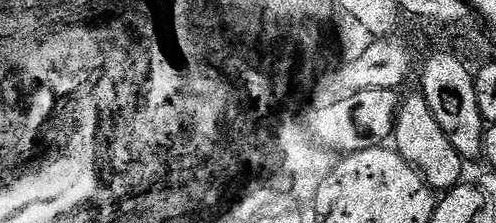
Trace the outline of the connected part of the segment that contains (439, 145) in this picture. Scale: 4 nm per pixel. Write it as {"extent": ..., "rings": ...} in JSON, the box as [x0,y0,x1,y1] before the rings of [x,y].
{"extent":[392,92,464,192],"rings":[[[414,92],[401,99],[397,108],[397,122],[394,125],[392,142],[398,154],[404,156],[408,164],[412,164],[420,171],[431,190],[435,192],[453,190],[463,181],[464,159],[460,156],[460,152],[456,152],[456,148],[452,148],[452,140],[444,136],[444,128],[436,124],[436,116],[432,116],[432,108],[428,108],[421,93]]]}

